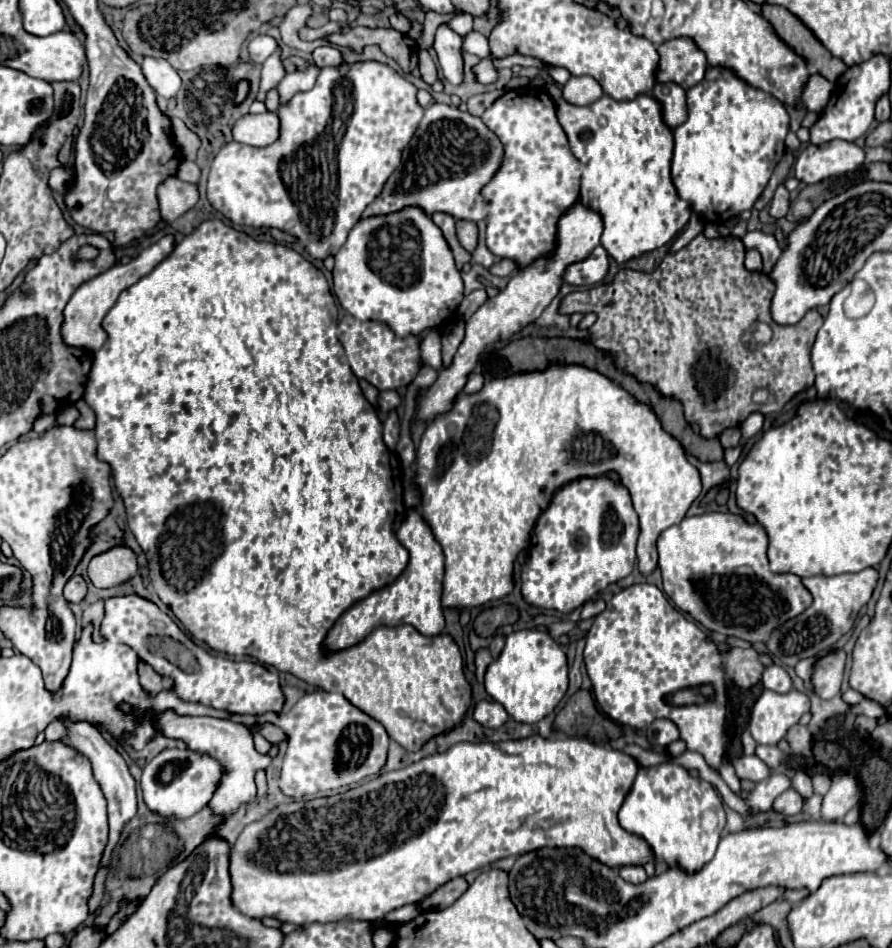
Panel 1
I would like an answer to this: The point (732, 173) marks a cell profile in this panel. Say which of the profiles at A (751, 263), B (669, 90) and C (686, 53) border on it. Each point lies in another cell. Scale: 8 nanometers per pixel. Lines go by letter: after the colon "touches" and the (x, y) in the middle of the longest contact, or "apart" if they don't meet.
A: apart
B: touches (687, 111)
C: touches (700, 81)

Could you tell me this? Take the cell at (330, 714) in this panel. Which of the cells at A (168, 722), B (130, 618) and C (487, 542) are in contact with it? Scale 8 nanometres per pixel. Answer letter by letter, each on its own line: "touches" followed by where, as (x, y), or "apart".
A: touches (239, 722)
B: touches (257, 715)
C: apart

